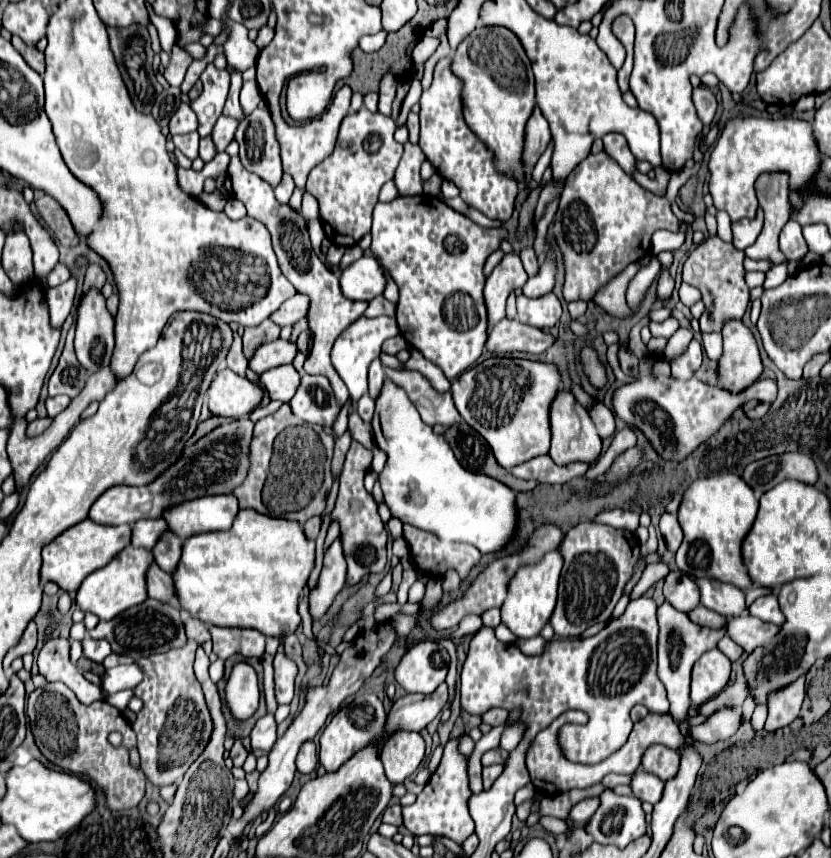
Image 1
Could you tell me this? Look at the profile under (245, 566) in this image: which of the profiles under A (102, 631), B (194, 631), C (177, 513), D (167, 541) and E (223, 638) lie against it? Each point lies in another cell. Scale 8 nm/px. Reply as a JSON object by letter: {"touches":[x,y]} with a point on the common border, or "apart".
{"A":{"touches":[179,609]},"B":{"touches":[198,619]},"C":{"touches":[215,530]},"D":{"touches":[179,559]},"E":{"touches":[239,627]}}

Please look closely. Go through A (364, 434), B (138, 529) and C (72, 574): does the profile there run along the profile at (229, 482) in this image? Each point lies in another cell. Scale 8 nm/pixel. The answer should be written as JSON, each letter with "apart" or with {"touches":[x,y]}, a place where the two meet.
{"A":"apart","B":{"touches":[146,518]},"C":{"touches":[107,525]}}

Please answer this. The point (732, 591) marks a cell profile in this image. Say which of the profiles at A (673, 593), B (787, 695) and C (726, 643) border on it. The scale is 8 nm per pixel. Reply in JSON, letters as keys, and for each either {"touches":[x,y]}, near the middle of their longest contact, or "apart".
{"A":{"touches":[698,591]},"B":"apart","C":"apart"}

